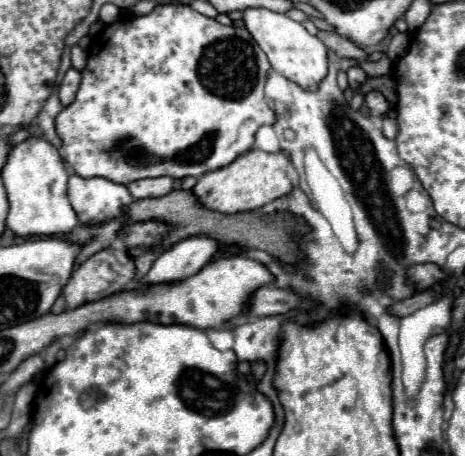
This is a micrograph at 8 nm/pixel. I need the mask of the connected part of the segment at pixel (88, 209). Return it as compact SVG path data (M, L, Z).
M70 175L68 197L82 227L96 227L114 217L134 201L126 185L112 183L104 177Z

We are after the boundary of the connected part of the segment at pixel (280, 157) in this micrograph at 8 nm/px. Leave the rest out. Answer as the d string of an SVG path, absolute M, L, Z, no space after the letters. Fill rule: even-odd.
M250 149L238 159L234 159L230 165L204 173L192 191L196 191L196 197L200 199L200 203L204 203L204 207L212 207L214 211L224 211L224 213L254 211L292 191L290 177L286 173L288 163L290 159L284 151L266 153Z

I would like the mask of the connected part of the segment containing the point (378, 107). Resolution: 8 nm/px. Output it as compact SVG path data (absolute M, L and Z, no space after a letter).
M370 91L368 95L366 95L366 107L370 109L370 113L374 115L374 117L380 117L380 115L384 115L386 111L388 111L388 99L380 93L380 91Z

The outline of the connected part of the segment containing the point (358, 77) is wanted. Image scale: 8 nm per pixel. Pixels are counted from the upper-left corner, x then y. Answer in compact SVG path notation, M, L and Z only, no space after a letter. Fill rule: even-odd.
M350 67L346 71L346 75L348 75L348 83L350 83L352 91L358 91L360 85L366 81L366 75L364 75L364 71L360 67Z

